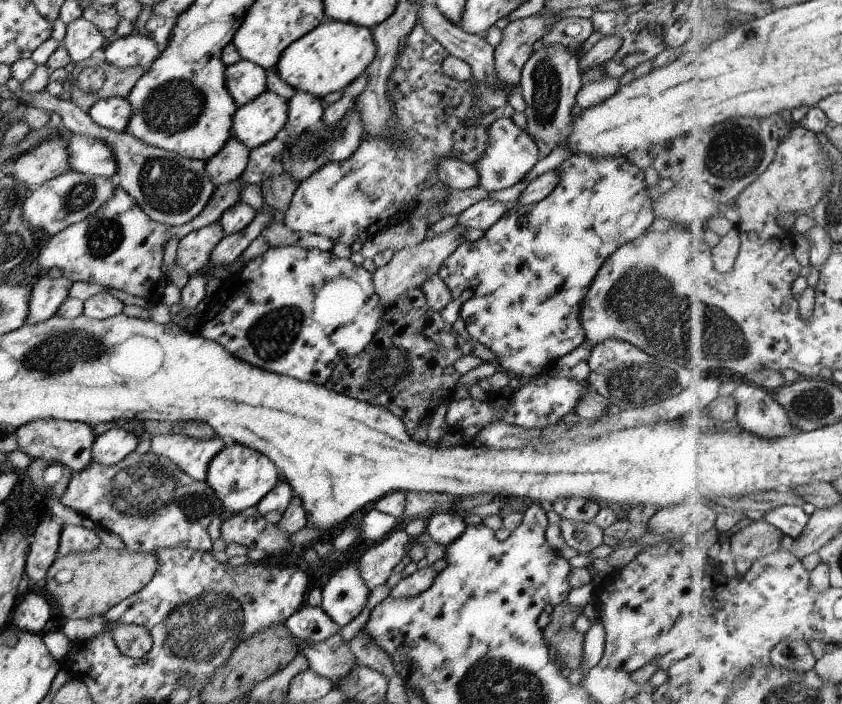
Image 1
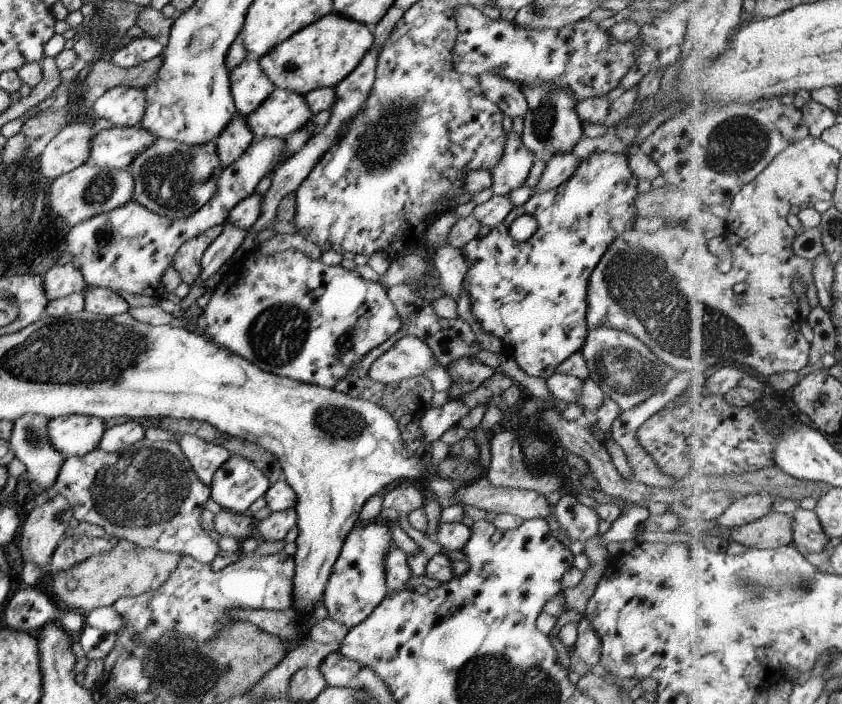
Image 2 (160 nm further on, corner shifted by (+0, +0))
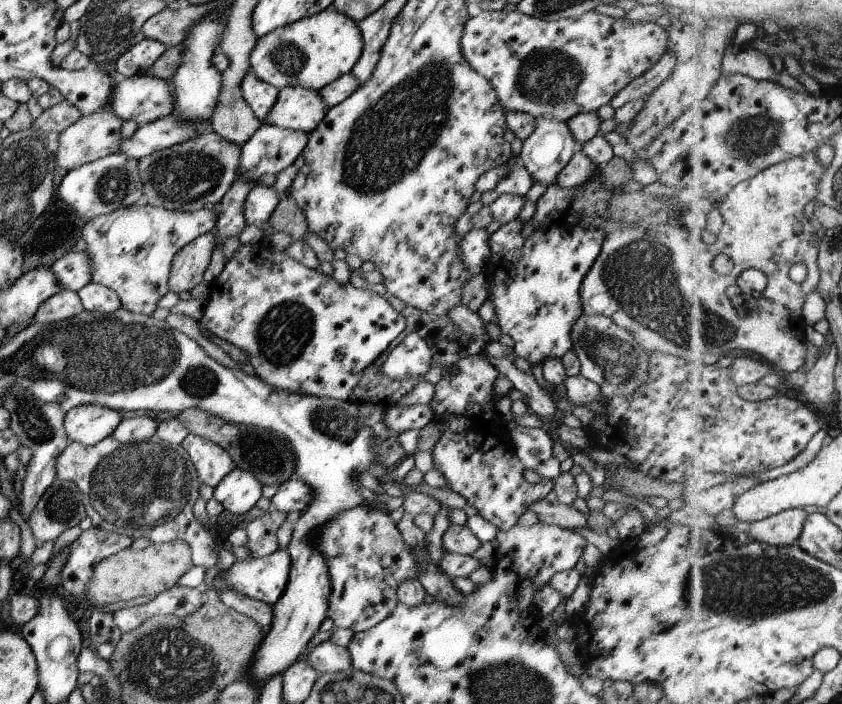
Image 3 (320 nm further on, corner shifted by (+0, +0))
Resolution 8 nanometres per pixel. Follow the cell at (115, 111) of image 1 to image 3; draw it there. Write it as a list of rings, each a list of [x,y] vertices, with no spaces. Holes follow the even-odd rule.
[[[147,74],[130,76],[117,83],[108,104],[116,117],[133,120],[138,127],[174,112],[173,84]]]

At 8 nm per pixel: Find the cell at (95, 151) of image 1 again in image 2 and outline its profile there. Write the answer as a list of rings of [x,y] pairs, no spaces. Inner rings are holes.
[[[141,126],[114,127],[108,130],[95,132],[91,146],[89,146],[89,158],[87,163],[99,168],[126,169],[129,162],[141,154],[145,148],[153,144],[151,134],[147,134]]]

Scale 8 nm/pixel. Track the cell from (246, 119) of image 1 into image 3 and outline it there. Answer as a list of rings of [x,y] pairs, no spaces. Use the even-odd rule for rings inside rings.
[[[301,86],[283,87],[278,89],[276,100],[263,123],[308,133],[325,116],[325,107],[317,91]]]

